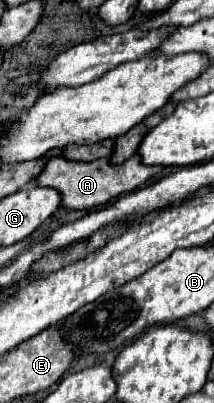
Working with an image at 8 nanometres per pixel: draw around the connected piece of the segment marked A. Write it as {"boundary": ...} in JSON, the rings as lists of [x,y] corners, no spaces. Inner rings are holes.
{"boundary":[[[138,153],[132,155],[128,161],[124,161],[120,165],[114,165],[110,161],[110,157],[90,161],[90,163],[70,161],[66,157],[54,157],[54,159],[48,161],[48,165],[44,167],[44,171],[36,179],[36,183],[58,189],[62,193],[62,207],[90,209],[90,207],[98,207],[102,203],[108,203],[110,199],[120,197],[120,195],[124,195],[128,191],[134,191],[136,187],[140,187],[148,179],[162,173],[162,169],[164,169],[162,165],[142,165]]]}

